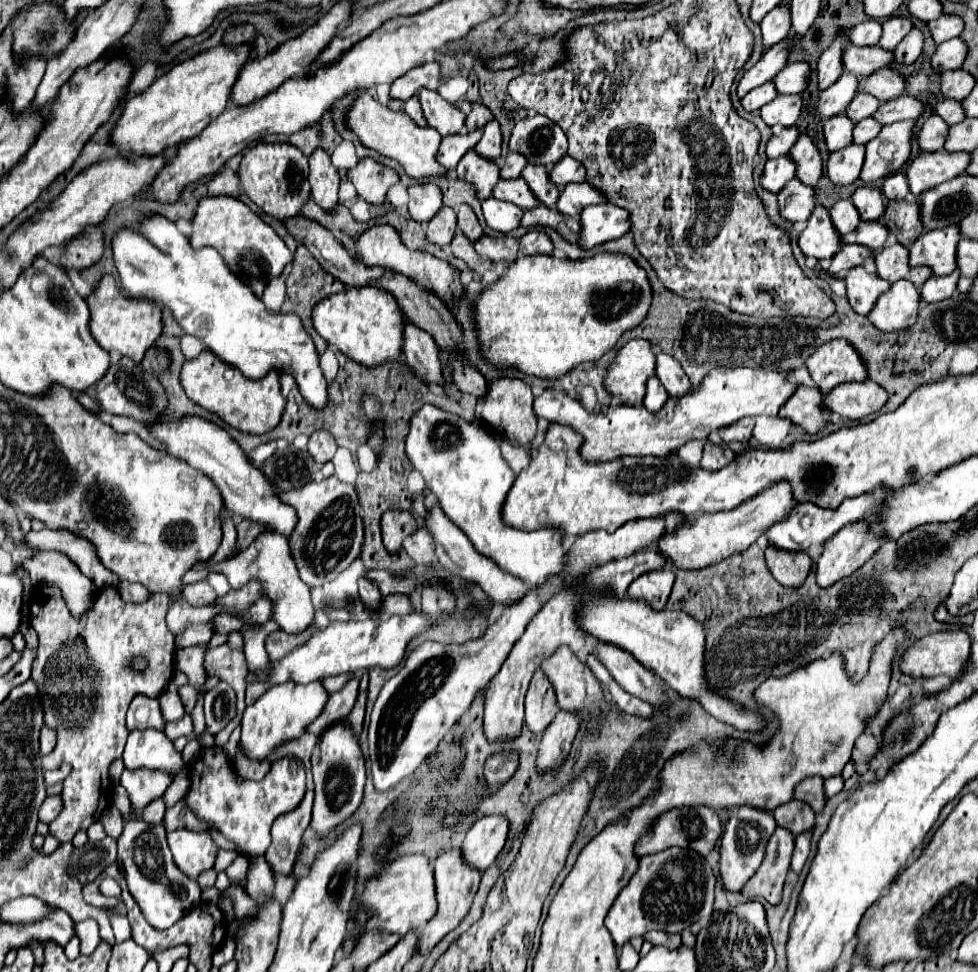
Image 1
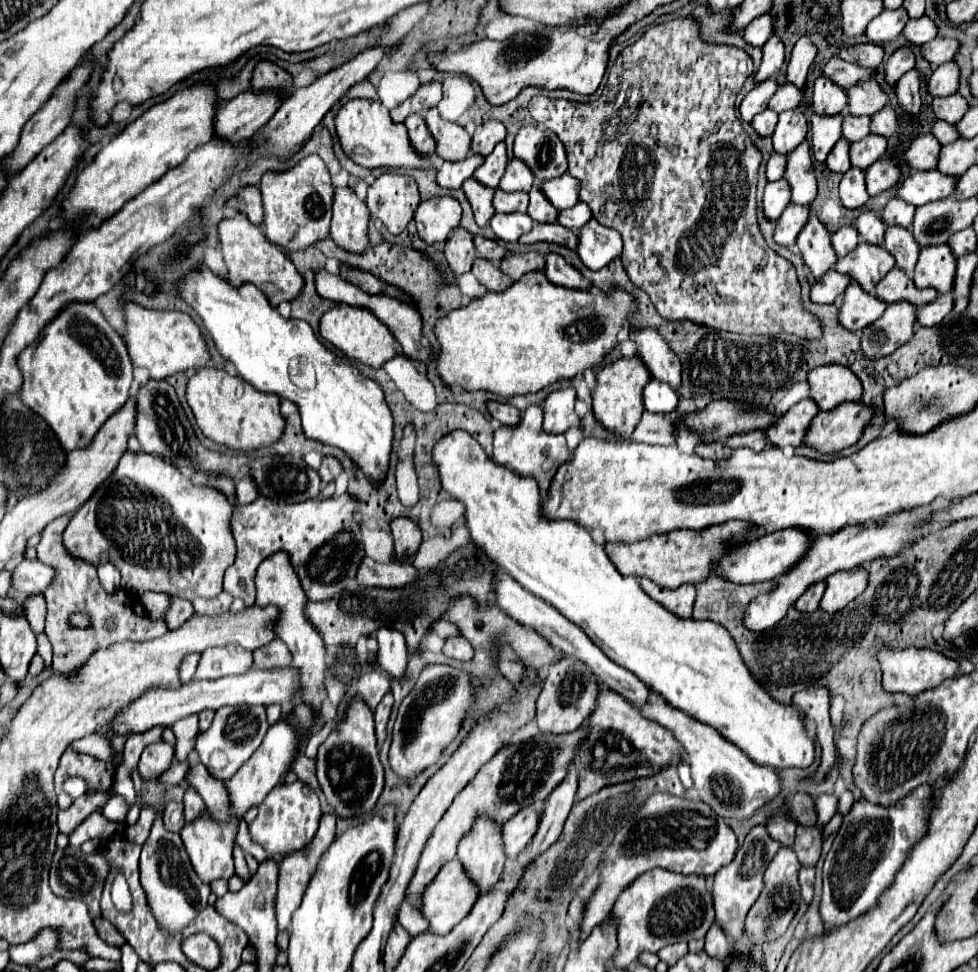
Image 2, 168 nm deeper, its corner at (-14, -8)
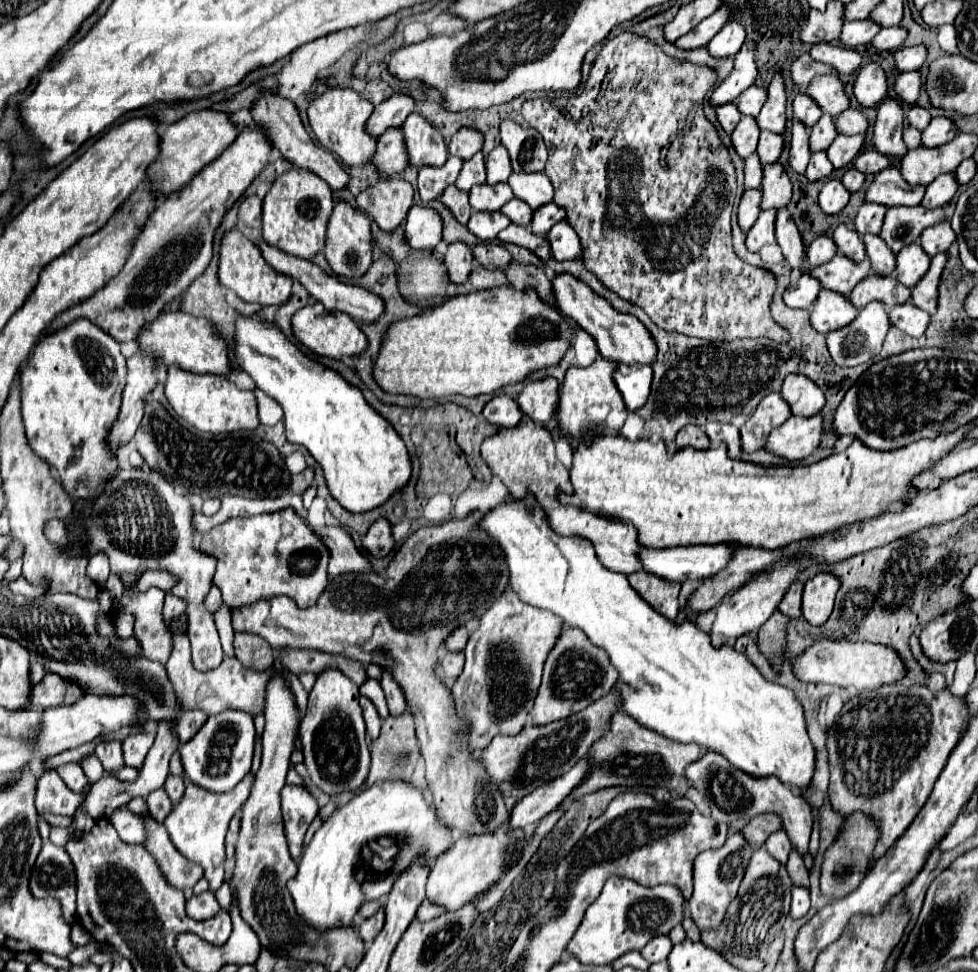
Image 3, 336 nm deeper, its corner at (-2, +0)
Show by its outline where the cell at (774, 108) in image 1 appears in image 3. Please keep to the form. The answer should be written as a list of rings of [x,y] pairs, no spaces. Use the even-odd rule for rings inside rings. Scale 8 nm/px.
[[[762,130],[762,132],[760,132],[760,142],[758,142],[760,162],[762,162],[762,164],[770,164],[770,162],[778,160],[780,154],[782,154],[782,146],[784,146],[782,134]]]

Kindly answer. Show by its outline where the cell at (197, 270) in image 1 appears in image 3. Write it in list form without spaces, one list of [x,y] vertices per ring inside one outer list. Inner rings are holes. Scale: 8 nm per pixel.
[[[236,312],[234,330],[234,354],[236,362],[254,380],[266,396],[274,398],[284,408],[286,438],[294,444],[304,444],[316,462],[324,468],[328,488],[332,496],[350,512],[366,512],[384,504],[392,492],[402,488],[412,472],[408,450],[402,438],[396,434],[392,424],[380,416],[364,398],[362,390],[350,384],[338,370],[324,368],[318,360],[304,354],[296,344],[292,344],[286,334],[270,320],[262,318],[262,312],[244,314]]]

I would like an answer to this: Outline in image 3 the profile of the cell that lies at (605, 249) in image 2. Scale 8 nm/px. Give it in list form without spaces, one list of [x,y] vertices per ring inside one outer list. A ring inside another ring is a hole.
[[[560,220],[558,224],[554,224],[554,228],[546,236],[550,240],[552,256],[556,260],[574,260],[580,258],[584,252],[584,246],[568,220]]]

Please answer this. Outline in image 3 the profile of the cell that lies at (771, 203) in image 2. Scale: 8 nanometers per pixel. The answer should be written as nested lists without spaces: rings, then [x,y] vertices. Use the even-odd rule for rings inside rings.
[[[752,188],[746,190],[738,208],[738,222],[742,230],[750,230],[760,214],[760,200],[762,200],[762,190],[760,188]]]

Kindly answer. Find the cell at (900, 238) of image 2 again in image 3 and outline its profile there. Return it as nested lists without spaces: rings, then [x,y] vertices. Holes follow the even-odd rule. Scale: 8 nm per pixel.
[[[864,234],[862,240],[866,244],[866,254],[872,262],[872,272],[870,274],[890,276],[896,270],[896,256],[890,250],[890,246],[876,234]]]

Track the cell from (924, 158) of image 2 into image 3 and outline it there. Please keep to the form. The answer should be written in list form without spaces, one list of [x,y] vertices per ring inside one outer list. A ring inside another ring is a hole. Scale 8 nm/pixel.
[[[870,148],[864,154],[860,154],[854,164],[856,164],[858,170],[862,170],[866,174],[876,174],[876,172],[880,172],[884,168],[890,168],[890,166],[900,168],[902,166],[902,158],[892,158],[888,154],[882,154],[882,152]]]

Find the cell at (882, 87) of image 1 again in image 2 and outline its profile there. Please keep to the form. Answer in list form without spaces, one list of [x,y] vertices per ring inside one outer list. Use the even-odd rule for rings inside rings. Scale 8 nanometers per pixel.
[[[860,80],[854,88],[846,90],[848,94],[848,112],[852,116],[872,116],[882,110],[888,102],[888,96],[882,92],[878,82]]]

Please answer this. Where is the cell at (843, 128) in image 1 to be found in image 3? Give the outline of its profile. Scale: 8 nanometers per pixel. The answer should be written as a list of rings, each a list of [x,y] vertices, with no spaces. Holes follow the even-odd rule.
[[[826,150],[812,152],[810,164],[808,164],[808,168],[806,168],[806,178],[808,178],[808,180],[820,180],[820,178],[830,176],[832,170],[834,170],[834,166],[830,164],[830,160],[828,160],[828,156],[826,156]]]

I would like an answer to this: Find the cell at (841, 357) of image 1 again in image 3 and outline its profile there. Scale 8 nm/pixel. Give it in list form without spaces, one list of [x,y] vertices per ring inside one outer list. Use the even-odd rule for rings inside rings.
[[[788,374],[784,378],[782,398],[790,404],[794,416],[806,418],[818,414],[826,404],[824,390],[814,380],[802,374]]]

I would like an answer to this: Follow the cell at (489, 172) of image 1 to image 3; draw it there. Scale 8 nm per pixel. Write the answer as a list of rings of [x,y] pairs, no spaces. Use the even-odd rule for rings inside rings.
[[[450,184],[450,186],[444,190],[444,194],[442,194],[440,200],[452,210],[452,214],[454,214],[456,218],[460,218],[460,224],[466,224],[466,222],[468,222],[468,218],[470,218],[470,214],[472,214],[472,208],[470,208],[470,204],[468,204],[468,194],[462,192],[462,190],[458,190],[456,184]]]

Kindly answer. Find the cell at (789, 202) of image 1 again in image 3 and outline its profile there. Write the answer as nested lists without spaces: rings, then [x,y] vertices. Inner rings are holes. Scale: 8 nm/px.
[[[776,208],[760,212],[756,224],[748,230],[746,246],[750,252],[758,252],[764,244],[774,242],[774,216],[776,216]]]

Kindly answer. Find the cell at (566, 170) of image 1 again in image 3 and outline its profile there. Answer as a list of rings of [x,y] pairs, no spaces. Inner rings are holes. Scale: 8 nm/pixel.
[[[546,172],[538,174],[512,174],[510,176],[510,188],[516,198],[530,204],[530,208],[540,208],[554,198],[554,186]]]

